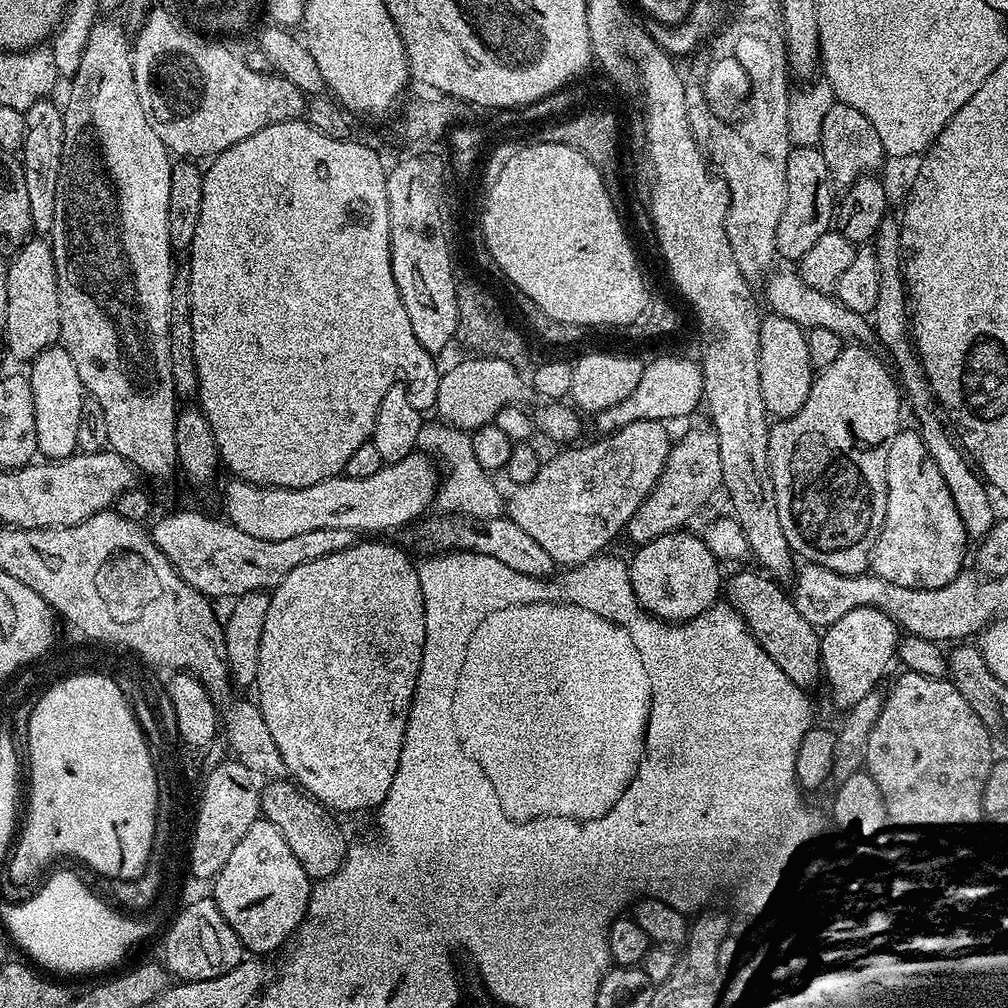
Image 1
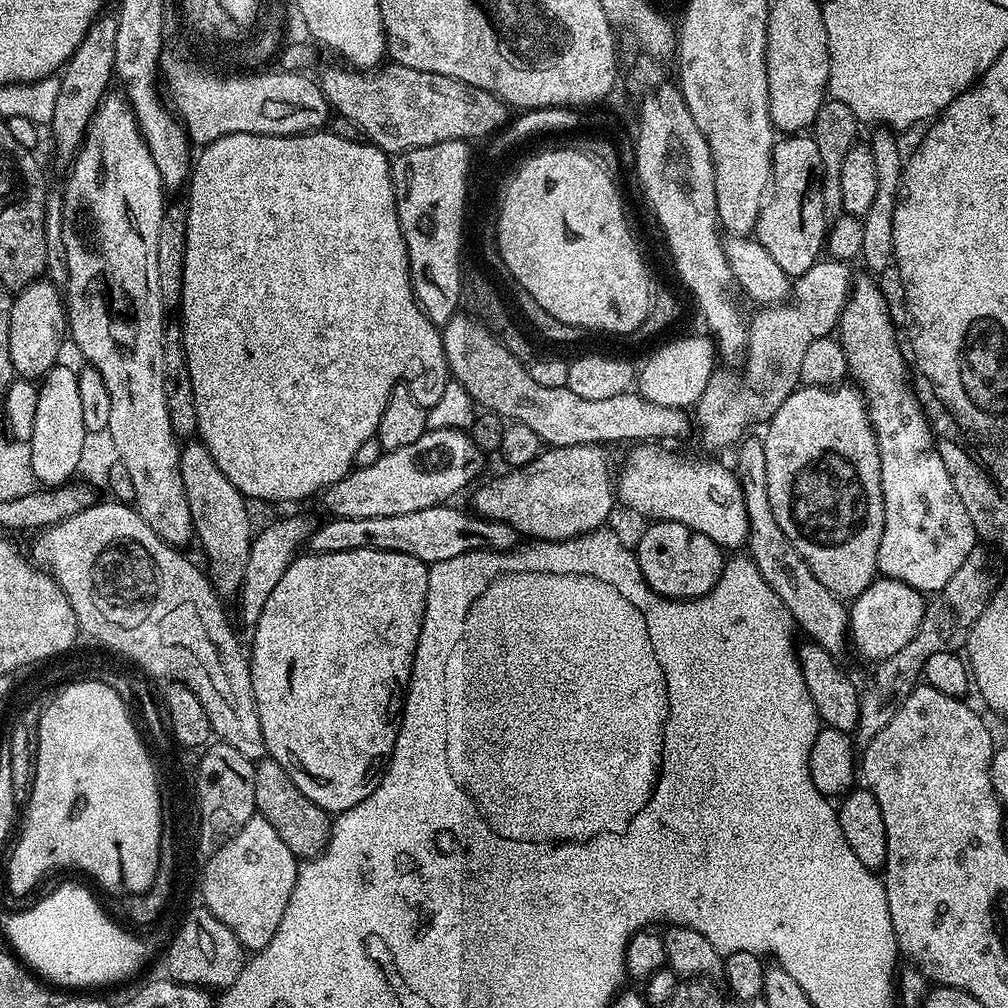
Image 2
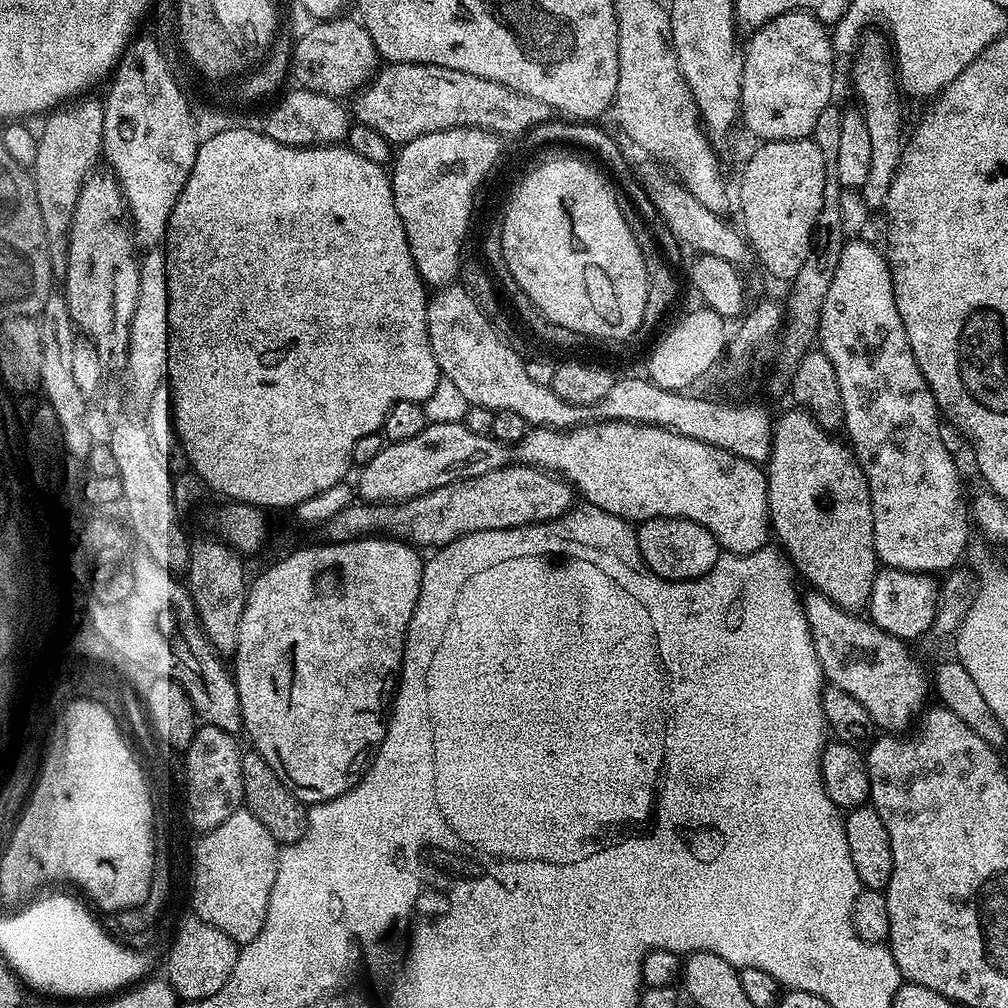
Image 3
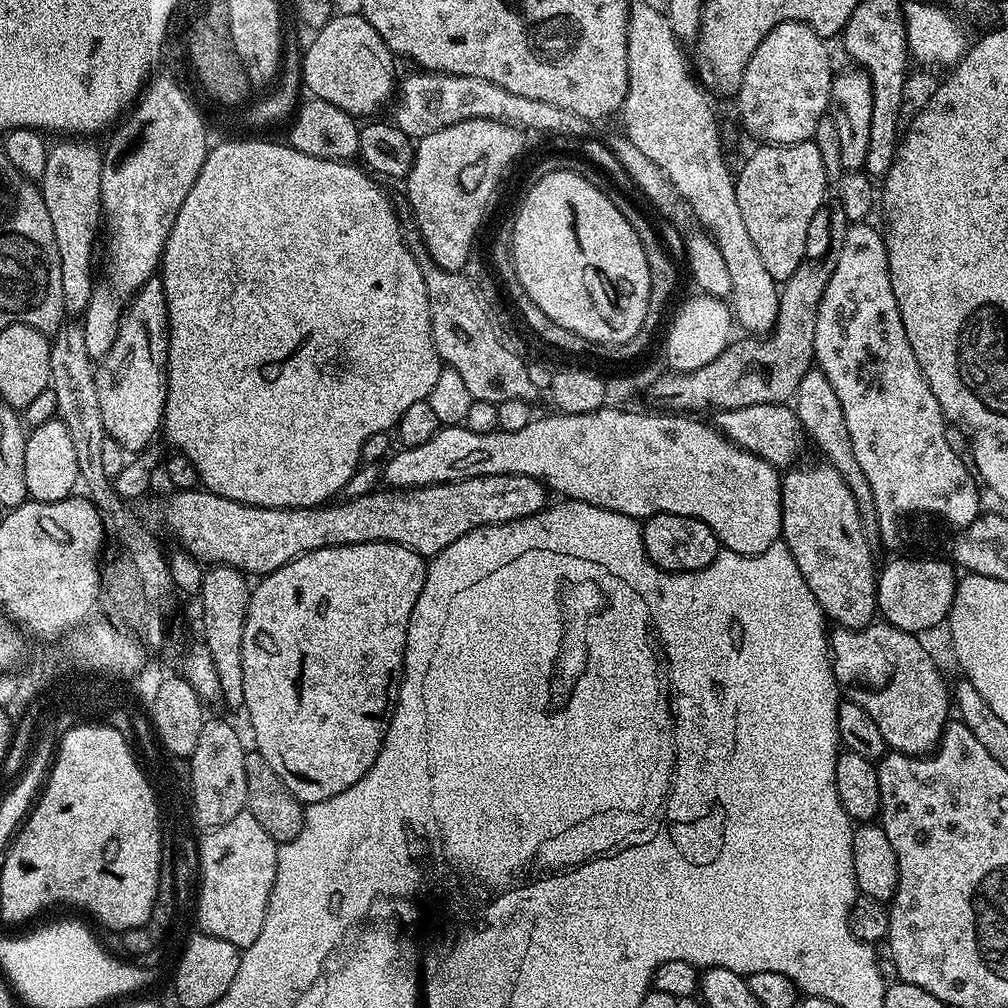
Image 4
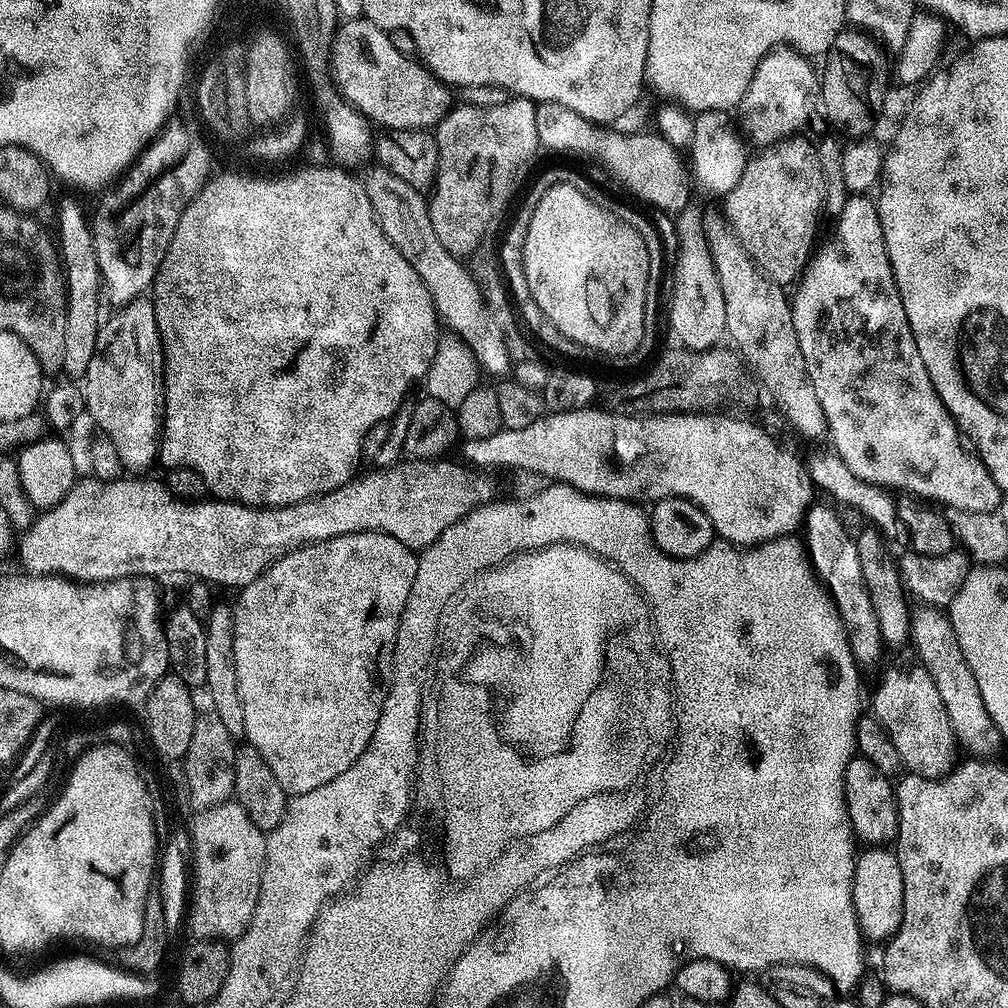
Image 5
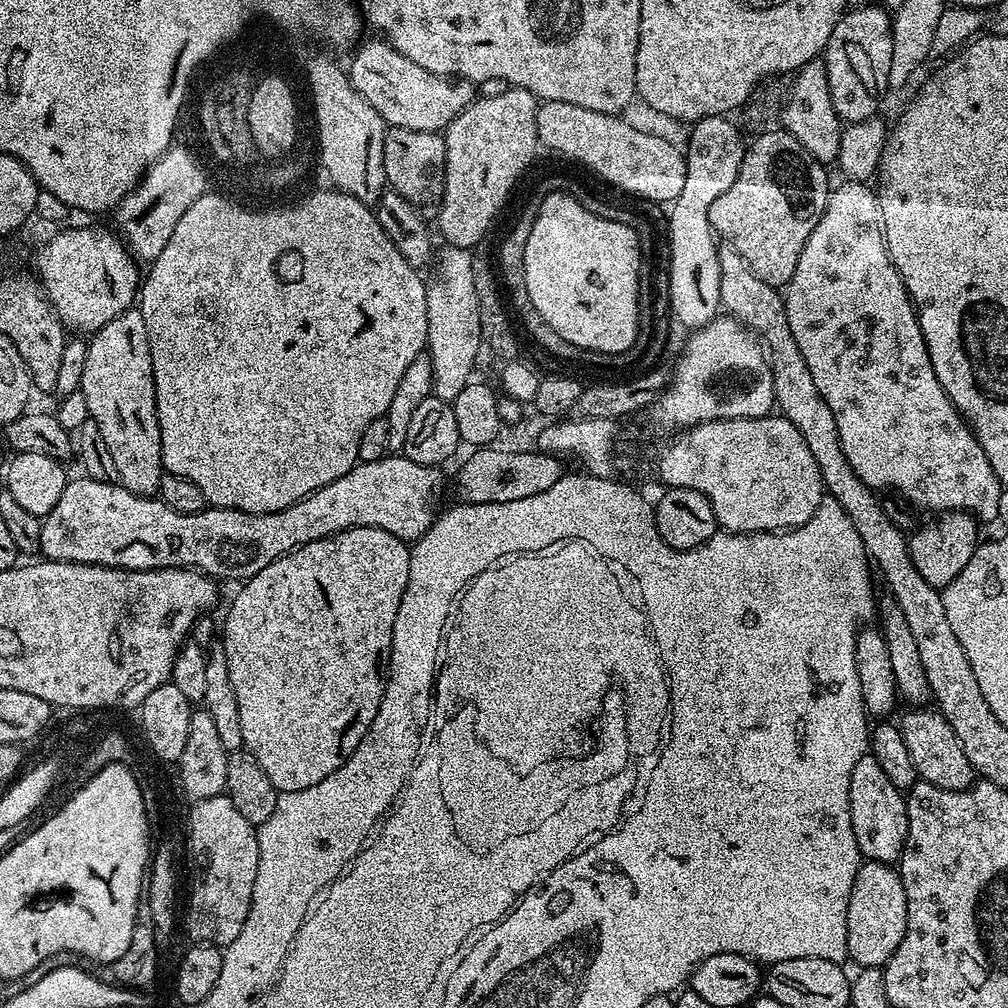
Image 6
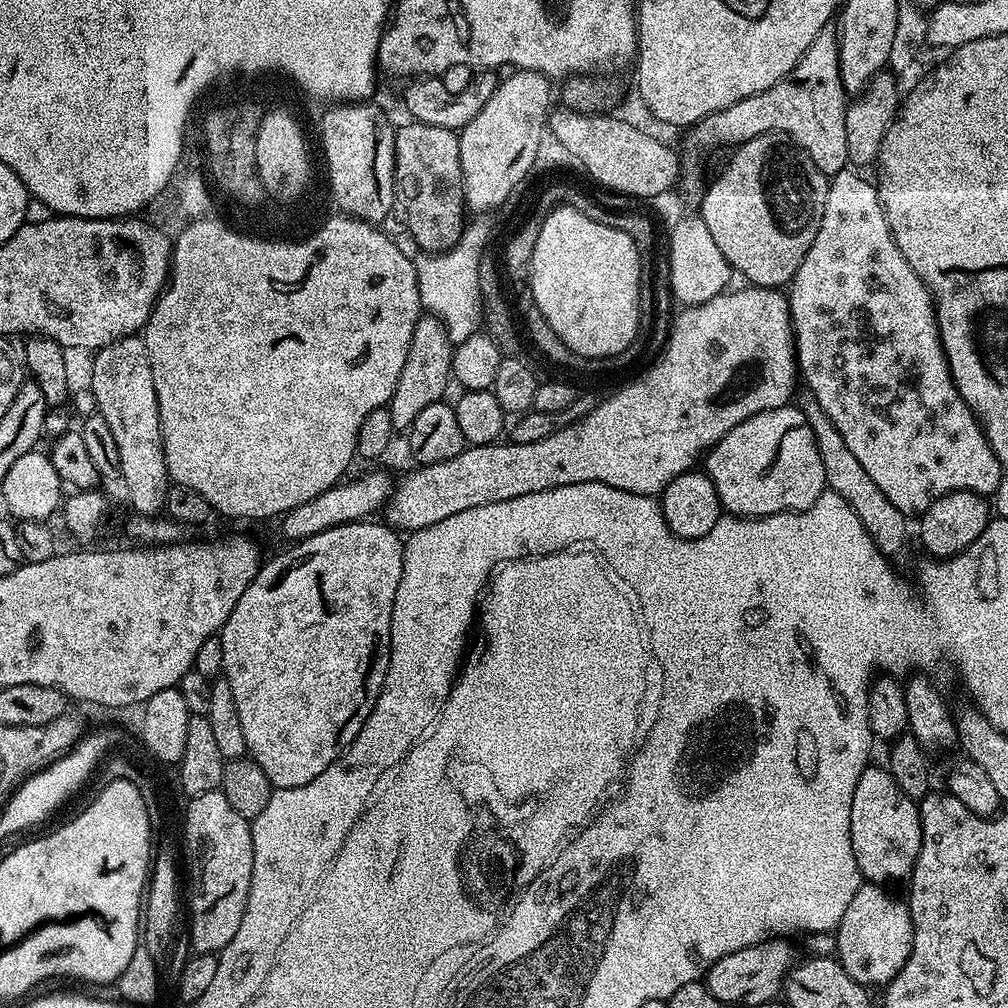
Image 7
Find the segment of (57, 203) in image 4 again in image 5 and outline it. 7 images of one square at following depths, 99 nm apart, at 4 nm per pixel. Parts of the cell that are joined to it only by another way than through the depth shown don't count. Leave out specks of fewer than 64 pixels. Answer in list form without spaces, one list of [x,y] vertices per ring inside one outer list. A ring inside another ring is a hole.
[[[72,196],[66,197],[56,208],[56,232],[60,262],[64,273],[64,286],[68,297],[66,302],[66,358],[62,372],[63,375],[68,375],[65,376],[68,378],[82,378],[90,366],[90,358],[94,358],[94,350],[100,333],[102,283],[89,213],[84,213],[83,206]]]

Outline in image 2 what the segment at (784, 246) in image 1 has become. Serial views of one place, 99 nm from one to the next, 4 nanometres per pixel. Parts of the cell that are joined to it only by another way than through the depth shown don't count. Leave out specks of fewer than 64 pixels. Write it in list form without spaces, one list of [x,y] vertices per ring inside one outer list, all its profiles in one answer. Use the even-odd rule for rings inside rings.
[[[788,134],[777,139],[772,151],[770,195],[760,210],[754,238],[766,246],[770,258],[782,266],[789,278],[806,274],[806,270],[821,259],[826,244],[826,217],[820,189],[821,166],[822,158],[818,158],[818,146],[811,135]]]

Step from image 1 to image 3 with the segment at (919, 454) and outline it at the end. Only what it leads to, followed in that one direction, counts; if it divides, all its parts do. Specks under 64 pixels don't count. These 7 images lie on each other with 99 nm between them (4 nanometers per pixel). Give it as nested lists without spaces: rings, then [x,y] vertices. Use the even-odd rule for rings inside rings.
[[[864,238],[849,239],[840,251],[834,282],[830,282],[822,302],[818,348],[830,358],[830,366],[838,374],[838,390],[842,390],[844,407],[842,428],[848,431],[847,439],[870,486],[877,561],[890,568],[925,574],[944,574],[957,567],[968,544],[970,529],[970,508],[960,497],[960,472],[940,433],[942,413],[914,358],[914,350],[910,350],[906,326],[902,326],[894,302],[892,275],[885,253],[867,244]]]

